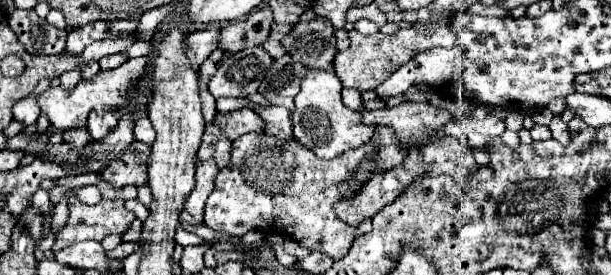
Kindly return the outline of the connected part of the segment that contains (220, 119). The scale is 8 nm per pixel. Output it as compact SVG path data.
M249 108L234 110L226 113L226 115L220 115L217 112L214 123L218 123L220 129L222 129L222 133L228 139L232 139L232 141L238 139L238 137L242 137L244 133L250 133L250 131L262 133L265 129L264 121Z

